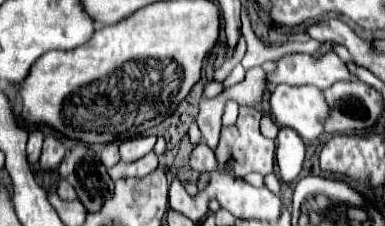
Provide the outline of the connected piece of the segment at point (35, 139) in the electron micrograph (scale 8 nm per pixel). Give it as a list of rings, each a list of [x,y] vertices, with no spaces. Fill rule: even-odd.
[[[30,132],[28,136],[28,146],[26,146],[26,154],[28,154],[28,162],[34,166],[40,158],[40,150],[42,150],[42,140],[44,136],[40,132]]]

